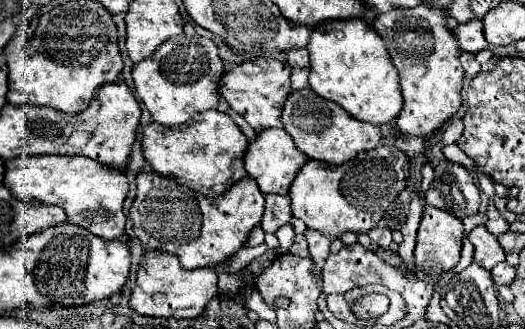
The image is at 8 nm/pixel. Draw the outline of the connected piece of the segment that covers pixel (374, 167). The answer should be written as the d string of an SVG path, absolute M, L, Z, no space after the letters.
M378 144L342 166L308 160L290 186L292 214L328 240L336 240L346 232L364 234L378 226L386 208L406 188L408 178L410 158L392 144Z

